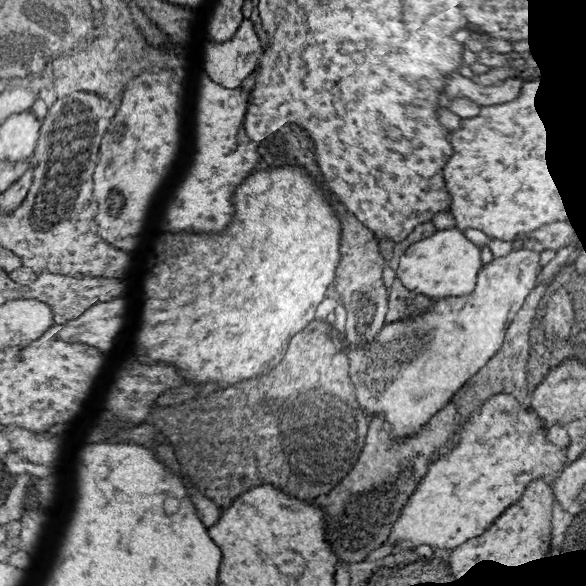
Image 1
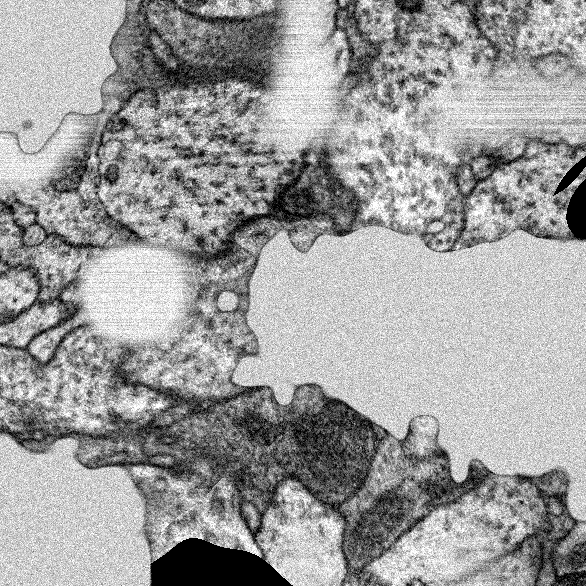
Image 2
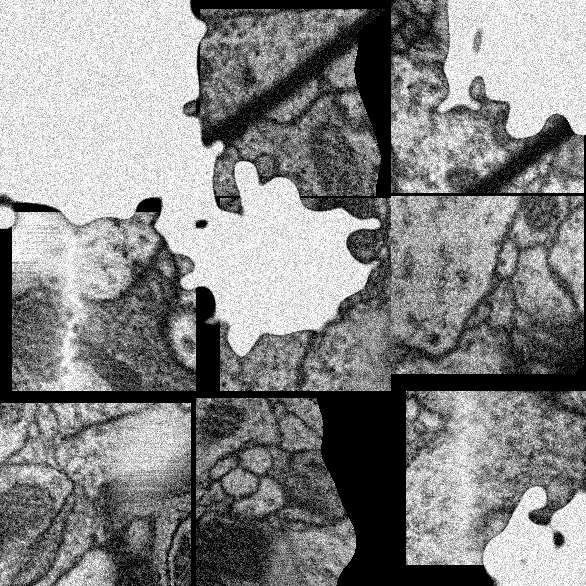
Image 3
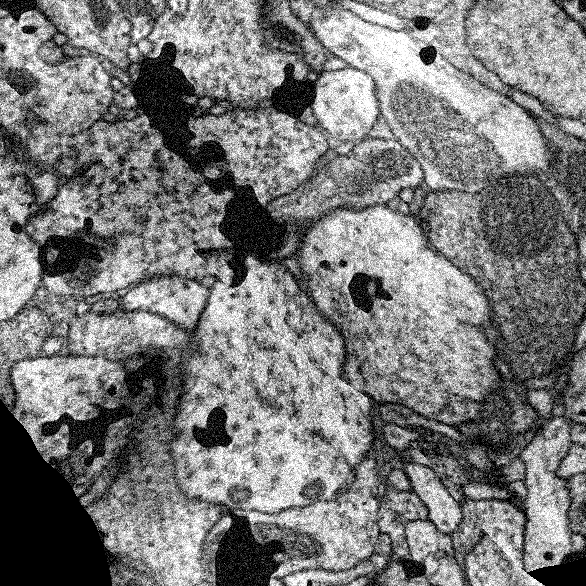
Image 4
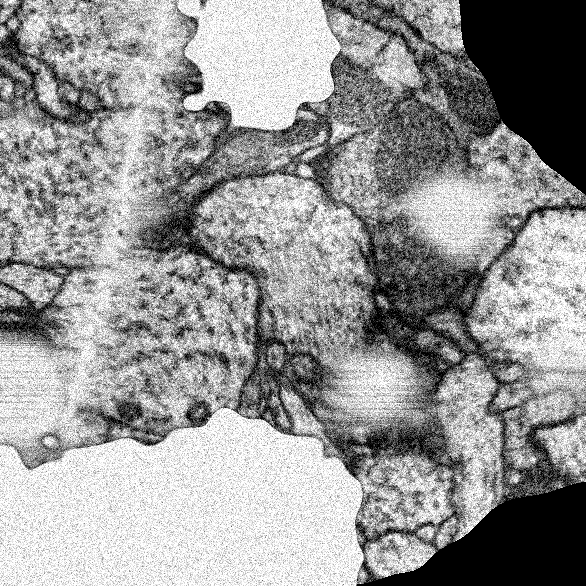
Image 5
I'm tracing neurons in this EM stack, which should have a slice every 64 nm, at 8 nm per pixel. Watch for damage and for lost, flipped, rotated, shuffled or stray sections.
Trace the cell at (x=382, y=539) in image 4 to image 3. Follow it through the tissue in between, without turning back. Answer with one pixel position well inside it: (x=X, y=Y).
(x=265, y=166)

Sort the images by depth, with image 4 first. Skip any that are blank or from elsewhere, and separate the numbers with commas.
4, 5, 1, 2, 3

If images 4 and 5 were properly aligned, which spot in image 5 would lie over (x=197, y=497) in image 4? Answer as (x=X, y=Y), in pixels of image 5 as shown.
(x=85, y=408)

